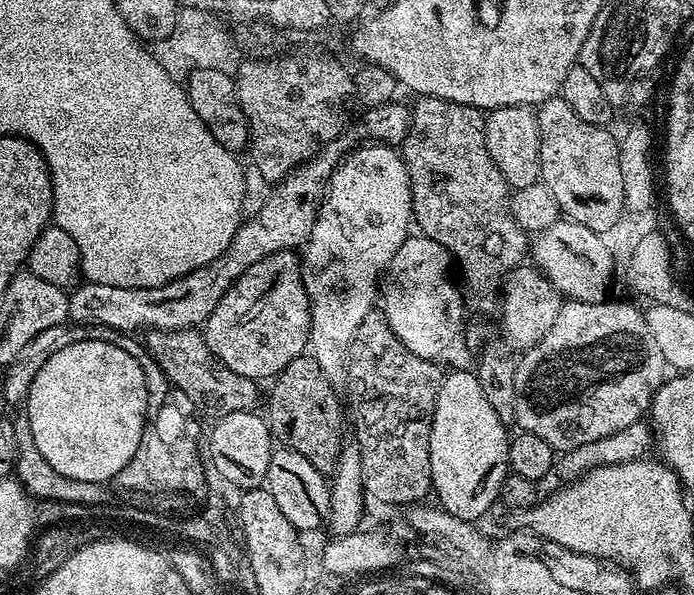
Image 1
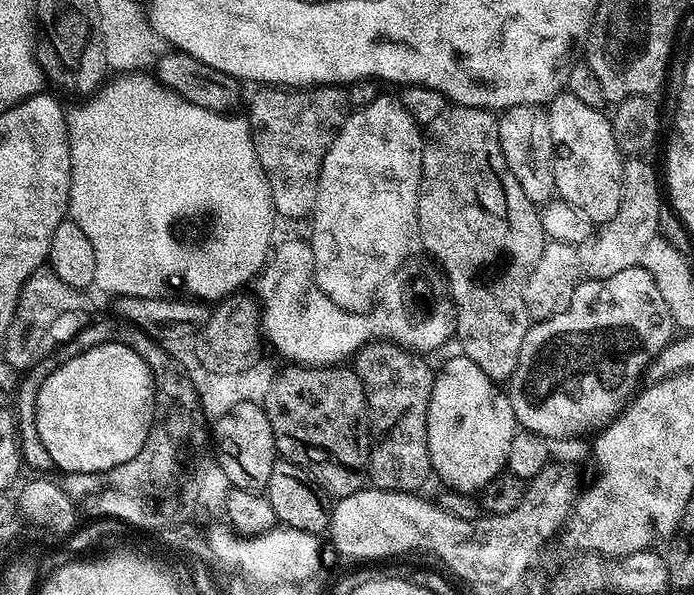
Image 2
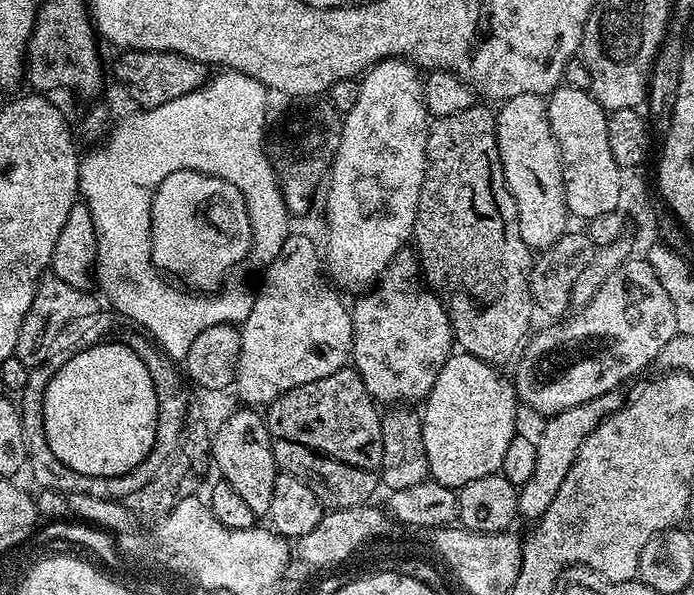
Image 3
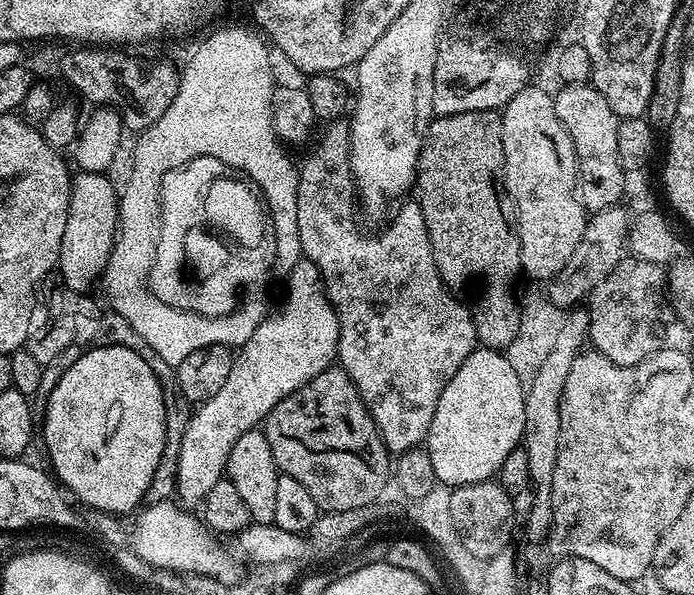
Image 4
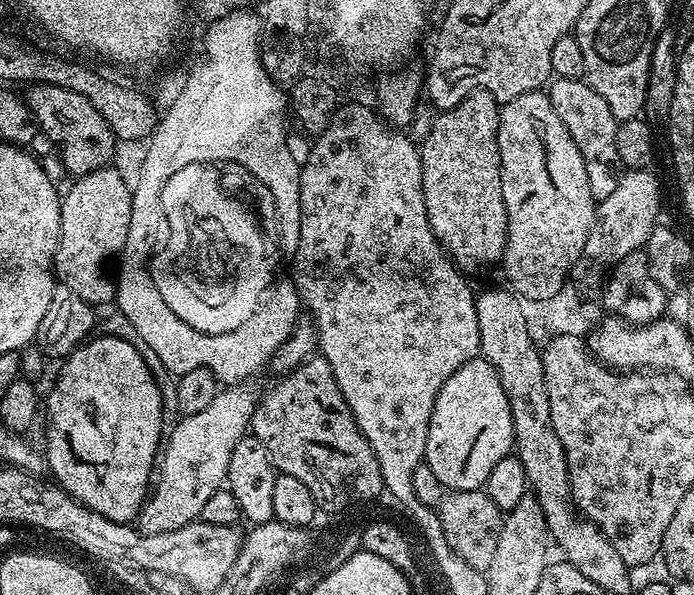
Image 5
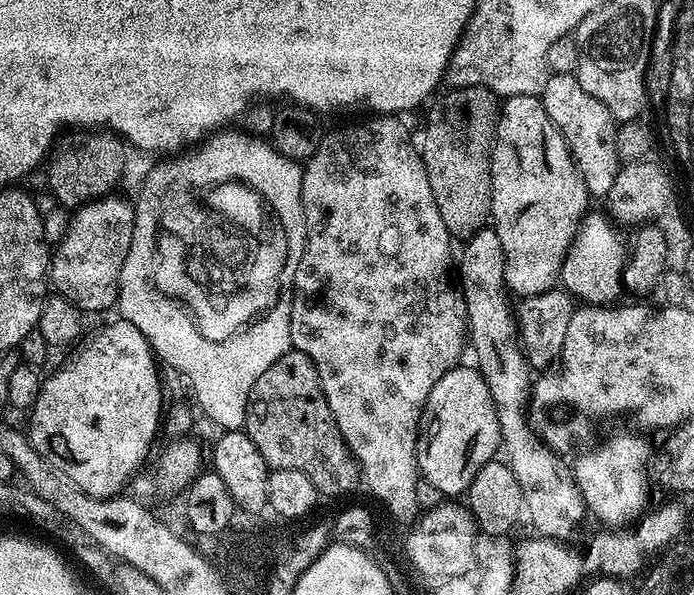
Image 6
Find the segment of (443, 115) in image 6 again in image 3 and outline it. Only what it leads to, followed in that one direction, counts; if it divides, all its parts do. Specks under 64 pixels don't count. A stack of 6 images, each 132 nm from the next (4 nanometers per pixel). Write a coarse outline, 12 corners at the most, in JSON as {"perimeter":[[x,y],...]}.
{"perimeter":[[496,112],[431,121],[412,227],[459,351],[530,336]]}

